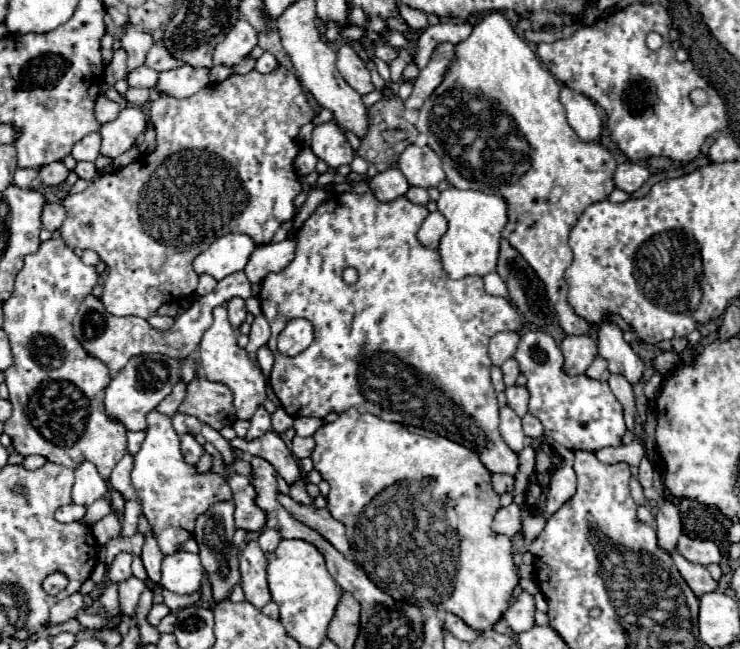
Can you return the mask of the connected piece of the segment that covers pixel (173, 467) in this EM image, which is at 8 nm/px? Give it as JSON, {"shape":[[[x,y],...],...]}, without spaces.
{"shape":[[[152,410],[148,412],[146,422],[146,438],[134,456],[130,478],[142,502],[142,512],[158,540],[158,546],[168,556],[174,554],[176,548],[192,536],[192,524],[200,512],[208,510],[208,504],[214,504],[216,500],[232,500],[233,493],[220,474],[196,474],[196,466],[184,462],[178,434],[174,432],[168,416]]]}

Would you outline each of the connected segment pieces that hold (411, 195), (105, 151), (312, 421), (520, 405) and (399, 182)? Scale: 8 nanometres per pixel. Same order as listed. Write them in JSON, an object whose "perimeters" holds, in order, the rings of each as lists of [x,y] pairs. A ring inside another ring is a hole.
{"perimeters":[[[[410,188],[404,196],[406,196],[410,202],[420,204],[420,206],[426,206],[426,204],[430,202],[430,198],[428,198],[428,190],[424,190],[424,188]]],[[[132,106],[124,108],[116,120],[102,124],[100,154],[108,158],[120,156],[136,142],[144,126],[146,126],[146,116],[142,114],[140,108],[132,108]]],[[[296,418],[292,428],[294,428],[296,436],[312,436],[322,424],[324,424],[324,420],[320,420],[320,418]]],[[[524,386],[506,388],[506,404],[522,418],[528,412],[528,390]]],[[[388,168],[386,172],[378,172],[372,178],[366,178],[370,192],[380,200],[380,202],[388,202],[388,200],[396,200],[400,198],[406,190],[408,190],[408,182],[404,180],[404,174],[398,168]]]]}

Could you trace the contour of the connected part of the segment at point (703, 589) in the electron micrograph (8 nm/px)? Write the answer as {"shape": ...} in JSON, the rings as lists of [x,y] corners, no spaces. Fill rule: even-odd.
{"shape":[[[670,552],[676,568],[680,570],[682,578],[686,580],[686,584],[692,588],[692,592],[700,598],[702,594],[708,594],[708,592],[714,592],[718,588],[716,580],[712,580],[710,572],[702,566],[702,564],[694,564],[690,560],[686,560],[682,554],[678,552]]]}

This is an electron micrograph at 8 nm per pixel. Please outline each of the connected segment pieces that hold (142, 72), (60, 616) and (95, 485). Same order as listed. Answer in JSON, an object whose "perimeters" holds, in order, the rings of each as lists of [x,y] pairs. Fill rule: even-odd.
{"perimeters":[[[[138,66],[128,74],[128,86],[130,88],[152,88],[152,84],[156,84],[156,72],[152,72],[146,66]]],[[[76,592],[76,594],[72,594],[72,596],[66,596],[64,600],[56,602],[56,604],[50,608],[50,624],[68,622],[68,620],[76,618],[82,608],[84,608],[84,598],[82,598],[80,592]]],[[[82,462],[74,470],[74,488],[72,488],[72,502],[80,506],[90,506],[94,500],[102,498],[108,490],[106,480],[96,472],[92,462]]]]}

